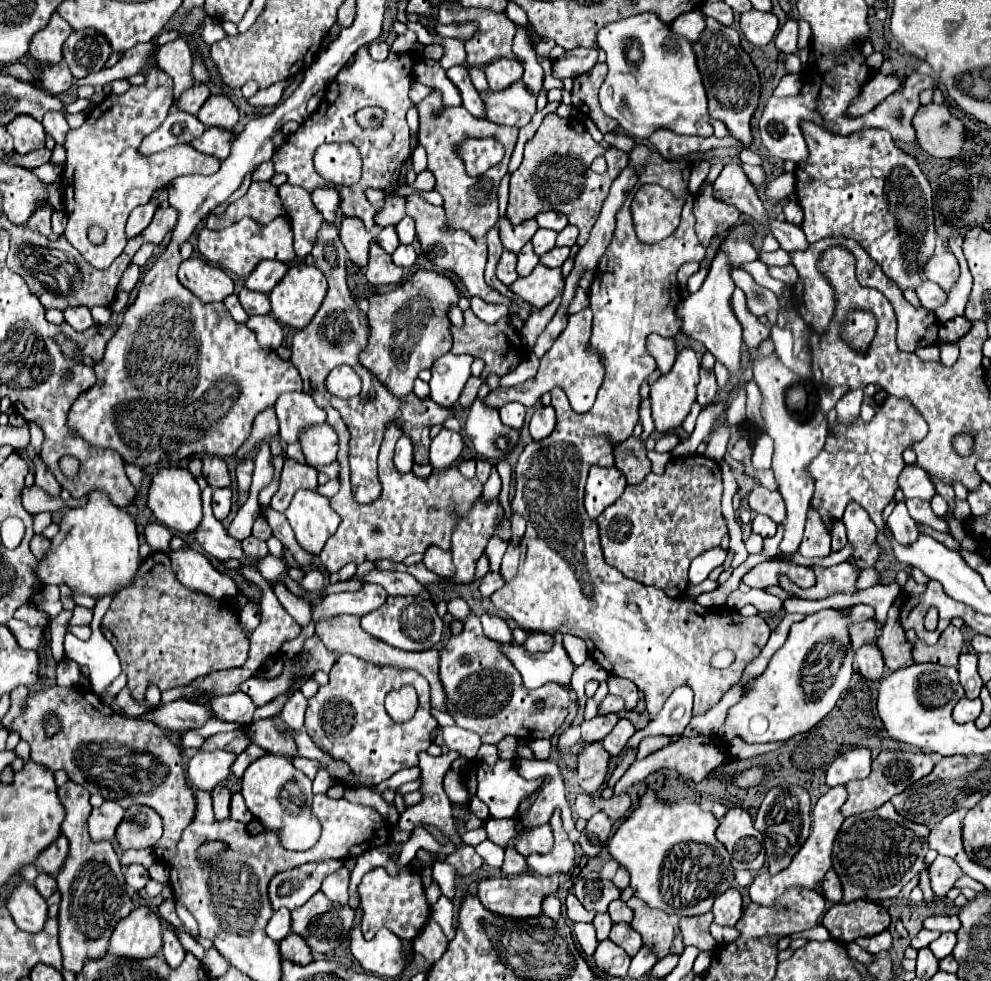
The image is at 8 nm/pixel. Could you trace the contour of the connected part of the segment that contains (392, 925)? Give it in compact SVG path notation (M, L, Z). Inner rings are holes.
M384 866L372 868L364 874L358 890L362 896L362 934L366 940L380 928L388 928L402 940L414 940L430 920L430 904L424 896L424 884L412 866L402 866L396 876L390 876Z

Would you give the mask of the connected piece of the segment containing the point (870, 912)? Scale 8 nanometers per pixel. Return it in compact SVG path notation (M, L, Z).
M856 900L850 904L834 904L822 918L822 926L836 942L852 942L860 936L880 934L890 926L890 914L882 904Z

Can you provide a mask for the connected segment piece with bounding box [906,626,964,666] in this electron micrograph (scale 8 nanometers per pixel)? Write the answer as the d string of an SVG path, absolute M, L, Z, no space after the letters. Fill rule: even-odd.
M948 626L944 630L944 636L934 646L928 646L926 642L916 642L912 632L906 632L908 640L914 642L914 662L936 662L942 666L958 666L958 656L964 646L964 636L958 628Z

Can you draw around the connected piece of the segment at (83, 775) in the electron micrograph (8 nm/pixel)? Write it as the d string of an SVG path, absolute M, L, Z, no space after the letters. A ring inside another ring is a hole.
M52 686L48 690L26 696L24 712L18 718L14 718L14 722L8 726L8 732L18 732L20 738L30 744L32 762L42 764L52 772L64 770L72 782L84 786L90 794L100 794L104 800L118 802L122 808L130 808L132 804L144 804L156 810L164 820L164 834L160 838L160 844L154 846L154 852L162 864L168 864L176 856L180 834L184 832L188 822L192 822L196 802L192 798L192 790L186 786L180 748L174 746L170 738L154 722L138 722L136 718L116 714L110 706L104 706L100 698L86 688ZM48 712L54 712L62 720L62 730L54 738L46 738L42 726L42 718Z

